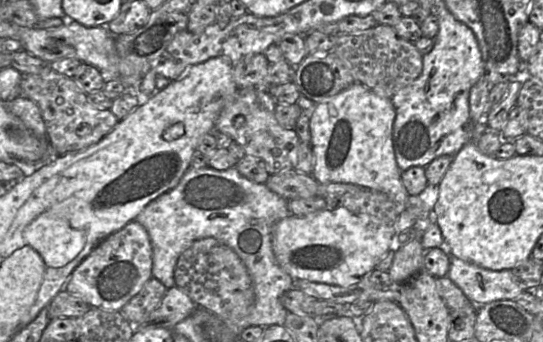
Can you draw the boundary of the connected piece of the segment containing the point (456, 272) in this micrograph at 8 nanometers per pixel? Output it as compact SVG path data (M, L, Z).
M451 256L447 276L474 305L515 300L523 292L511 270L489 270L454 256Z

